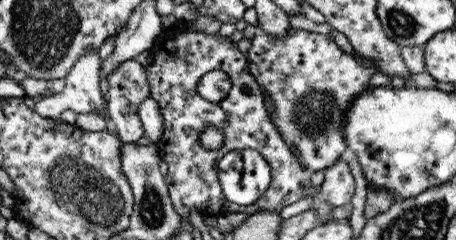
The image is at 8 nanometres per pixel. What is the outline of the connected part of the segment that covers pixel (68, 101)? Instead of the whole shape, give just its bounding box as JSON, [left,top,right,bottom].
[32,50,105,120]

